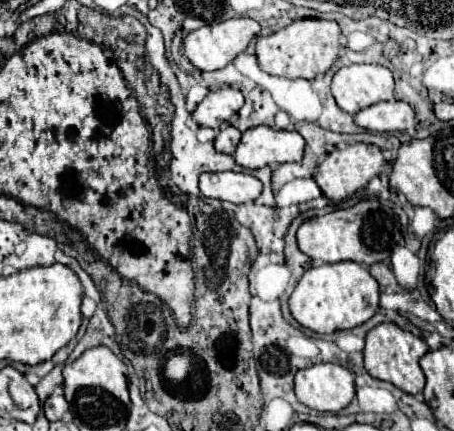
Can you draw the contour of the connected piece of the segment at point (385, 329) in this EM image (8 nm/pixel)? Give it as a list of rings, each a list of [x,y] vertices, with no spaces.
[[[379,324],[373,330],[369,330],[367,338],[365,338],[365,348],[363,348],[365,370],[373,378],[391,382],[393,386],[397,386],[399,390],[403,390],[407,394],[417,394],[425,388],[425,374],[419,366],[419,358],[427,350],[429,350],[427,344],[421,338],[413,336],[411,332],[405,332],[395,324]]]

